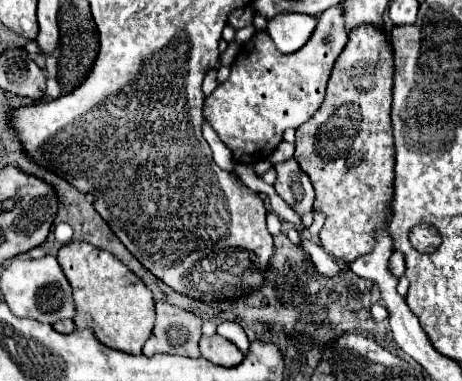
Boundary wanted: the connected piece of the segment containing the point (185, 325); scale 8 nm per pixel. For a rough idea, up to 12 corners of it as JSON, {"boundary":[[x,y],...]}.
{"boundary":[[156,303],[144,355],[200,357],[202,321]]}

